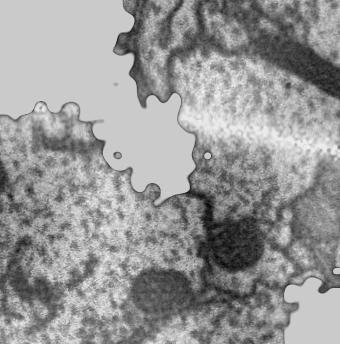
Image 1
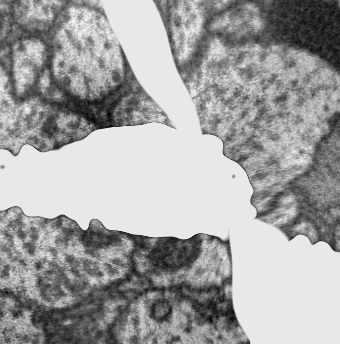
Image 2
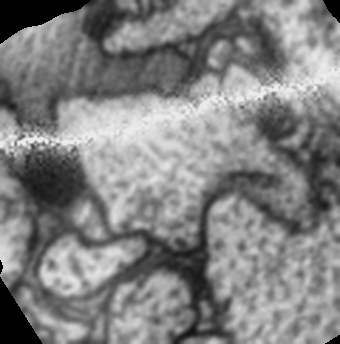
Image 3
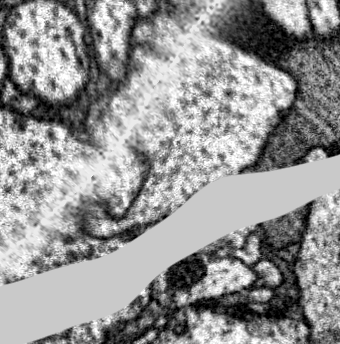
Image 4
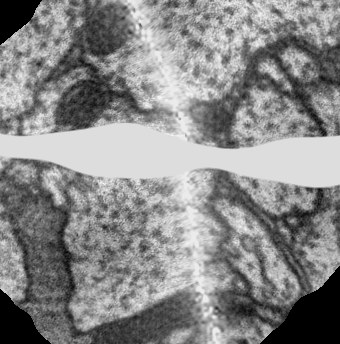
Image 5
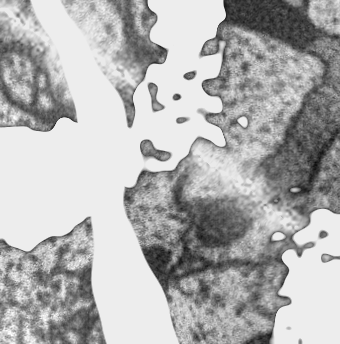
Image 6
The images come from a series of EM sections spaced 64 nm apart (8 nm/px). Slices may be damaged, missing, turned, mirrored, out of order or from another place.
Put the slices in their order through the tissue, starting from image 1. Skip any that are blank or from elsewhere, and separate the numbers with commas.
1, 5, 6, 2, 4, 3

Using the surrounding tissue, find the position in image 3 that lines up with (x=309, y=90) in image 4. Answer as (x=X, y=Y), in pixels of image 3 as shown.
(x=54, y=82)

